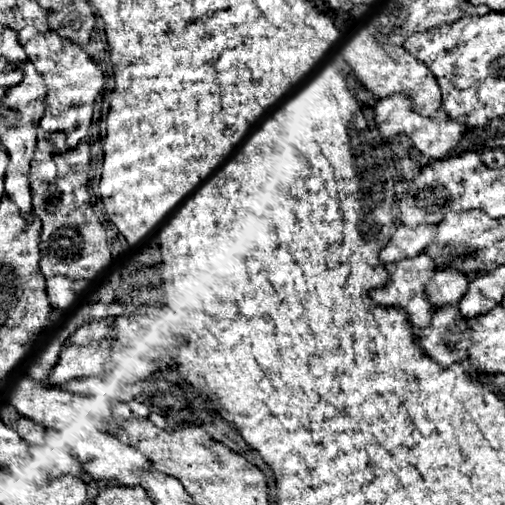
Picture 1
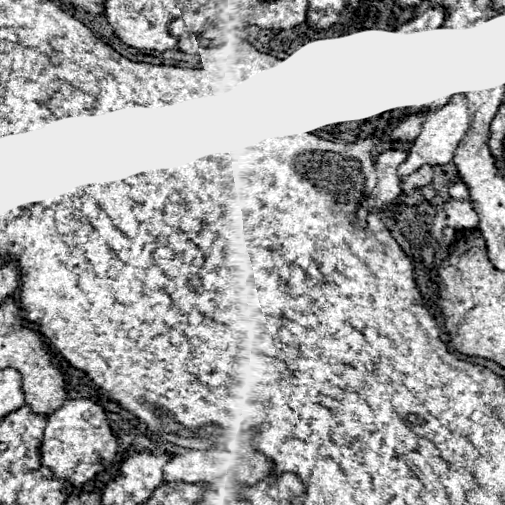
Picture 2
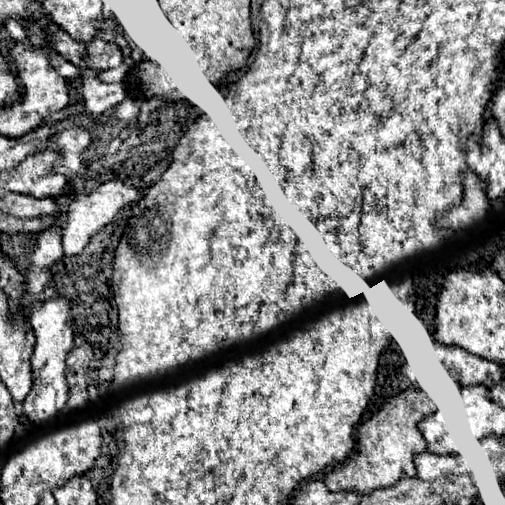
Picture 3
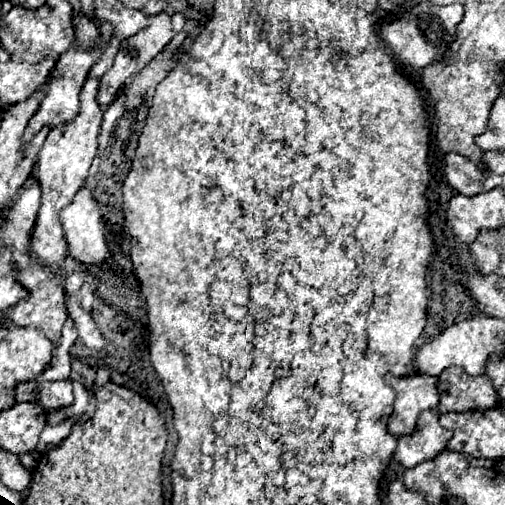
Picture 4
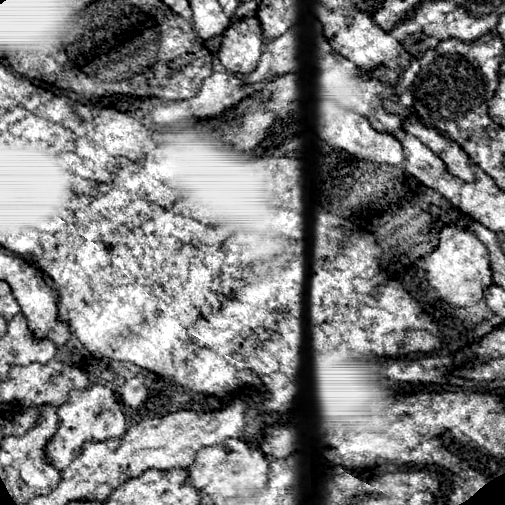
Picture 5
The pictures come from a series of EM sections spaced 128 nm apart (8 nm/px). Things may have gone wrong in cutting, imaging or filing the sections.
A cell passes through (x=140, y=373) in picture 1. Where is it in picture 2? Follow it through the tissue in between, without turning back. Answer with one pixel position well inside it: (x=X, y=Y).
(x=425, y=176)

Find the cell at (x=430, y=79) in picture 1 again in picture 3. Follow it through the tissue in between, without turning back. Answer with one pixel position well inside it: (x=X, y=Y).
(x=386, y=441)

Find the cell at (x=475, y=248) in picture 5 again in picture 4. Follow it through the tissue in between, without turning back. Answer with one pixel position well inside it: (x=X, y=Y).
(x=135, y=52)

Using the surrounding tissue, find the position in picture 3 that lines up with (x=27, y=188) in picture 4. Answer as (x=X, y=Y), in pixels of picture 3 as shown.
(x=18, y=256)

